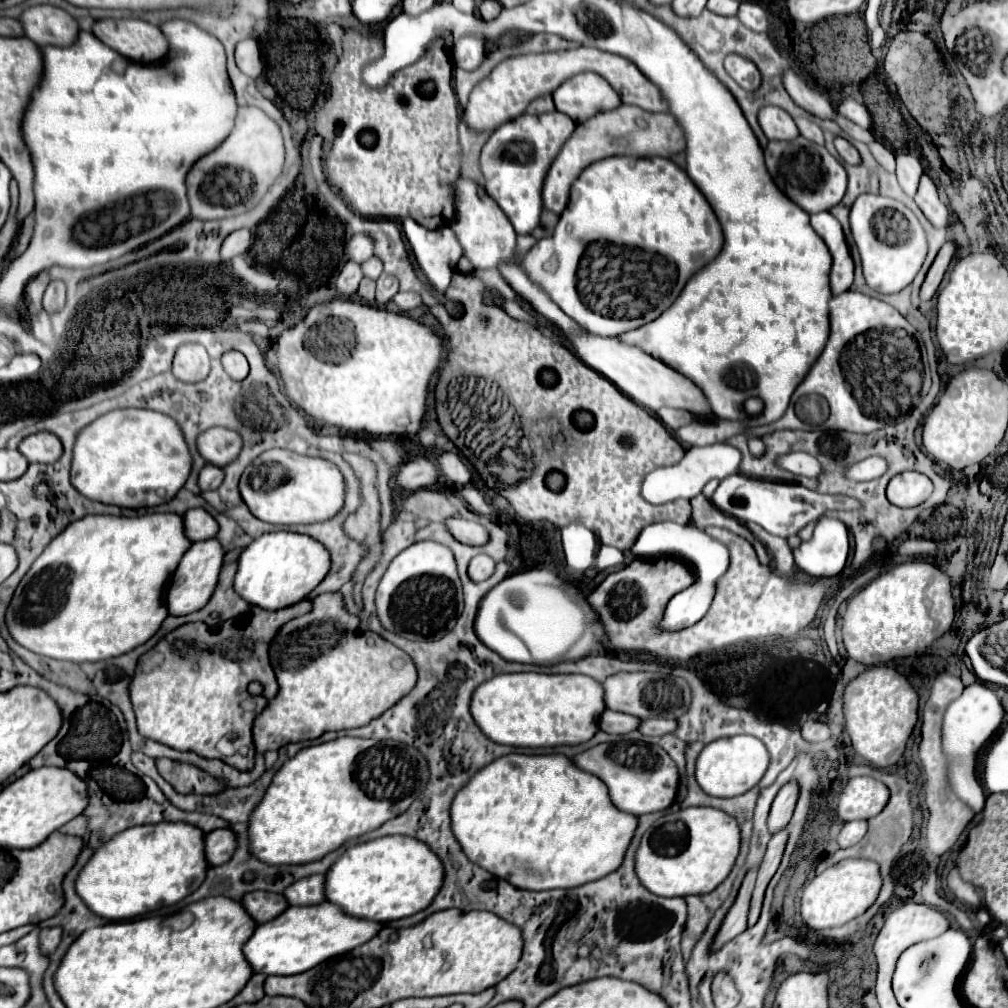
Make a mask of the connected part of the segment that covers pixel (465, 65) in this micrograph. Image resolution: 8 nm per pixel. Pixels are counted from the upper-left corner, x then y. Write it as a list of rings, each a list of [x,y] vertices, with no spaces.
[[[468,36],[468,38],[460,38],[456,48],[454,48],[454,64],[462,70],[474,70],[480,66],[480,62],[484,60],[484,42]]]

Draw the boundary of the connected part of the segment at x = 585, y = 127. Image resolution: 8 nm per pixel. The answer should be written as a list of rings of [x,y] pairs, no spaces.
[[[622,104],[608,112],[600,112],[600,114],[592,116],[590,120],[576,126],[574,134],[562,146],[560,154],[552,162],[548,176],[544,180],[544,190],[542,190],[544,208],[548,208],[556,214],[562,214],[562,210],[568,204],[570,186],[574,184],[578,174],[586,166],[594,164],[602,158],[610,158],[610,156],[638,156],[638,158],[664,156],[664,158],[670,158],[672,154],[678,154],[684,148],[686,148],[686,138],[682,134],[680,124],[678,124],[678,148],[676,148],[676,118],[670,112],[654,114],[654,112],[646,112],[638,106],[628,106],[628,104]]]

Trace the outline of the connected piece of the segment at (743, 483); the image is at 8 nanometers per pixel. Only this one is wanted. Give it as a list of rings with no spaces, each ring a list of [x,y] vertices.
[[[732,474],[726,476],[720,486],[716,488],[712,502],[722,512],[738,518],[740,522],[756,522],[770,534],[788,538],[792,534],[798,534],[808,522],[818,520],[826,510],[856,510],[860,508],[860,502],[850,496],[822,496],[810,488],[804,488],[800,484],[784,484],[784,482],[770,482],[770,480],[756,480],[748,478],[744,474]]]

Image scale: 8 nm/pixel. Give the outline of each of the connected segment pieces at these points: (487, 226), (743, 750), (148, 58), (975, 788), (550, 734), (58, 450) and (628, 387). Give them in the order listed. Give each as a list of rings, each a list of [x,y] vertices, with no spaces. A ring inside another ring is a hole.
[[[458,178],[454,184],[454,206],[456,216],[450,222],[450,228],[458,234],[458,240],[464,248],[464,256],[472,262],[472,266],[478,268],[496,268],[500,262],[510,260],[514,256],[516,248],[516,232],[506,218],[506,214],[500,210],[500,206],[482,190],[478,184],[466,178]],[[460,216],[460,222],[458,222]]]
[[[754,736],[720,738],[704,746],[704,750],[700,752],[698,762],[696,762],[696,780],[706,794],[730,798],[730,796],[738,796],[754,788],[764,776],[768,762],[770,762],[768,750],[758,738]]]
[[[136,18],[98,20],[94,34],[128,60],[150,64],[166,56],[166,36],[154,24]]]
[[[974,682],[968,688],[964,688],[962,696],[956,698],[946,714],[944,714],[944,726],[942,726],[942,746],[946,756],[950,758],[948,766],[948,782],[954,790],[954,794],[966,802],[974,812],[980,812],[984,808],[984,790],[976,780],[976,754],[978,750],[996,734],[1000,724],[1004,722],[1004,708],[998,702],[998,696],[992,688],[988,688],[982,682]]]
[[[522,672],[498,674],[478,686],[470,712],[492,742],[518,748],[548,748],[588,742],[600,730],[598,718],[604,708],[602,684],[590,676]]]
[[[36,432],[28,438],[24,438],[18,446],[18,450],[30,460],[30,462],[42,462],[52,464],[62,456],[62,442],[52,432]]]
[[[588,332],[574,338],[572,346],[584,364],[588,364],[592,370],[600,372],[602,376],[606,376],[610,382],[614,382],[618,386],[618,390],[622,394],[626,394],[630,400],[634,400],[638,406],[642,406],[650,412],[656,412],[656,410],[668,406],[668,408],[688,410],[696,416],[710,416],[712,414],[710,404],[706,402],[706,396],[692,380],[678,374],[676,370],[672,370],[664,362],[652,358],[650,354],[642,352],[640,348],[620,344],[616,338],[602,338],[602,336],[594,336]]]

